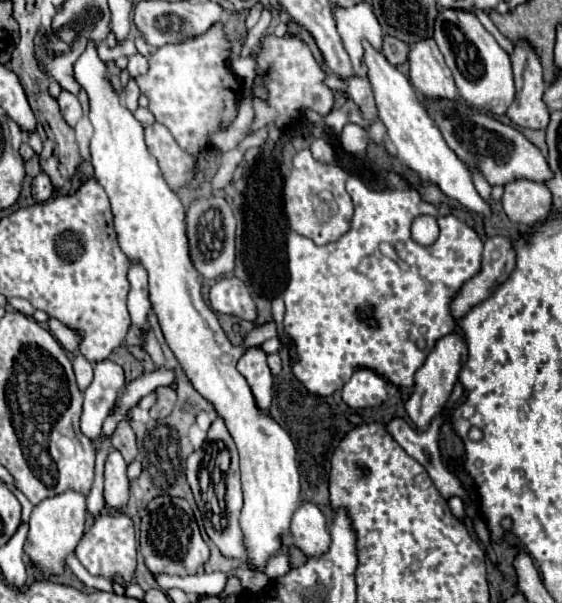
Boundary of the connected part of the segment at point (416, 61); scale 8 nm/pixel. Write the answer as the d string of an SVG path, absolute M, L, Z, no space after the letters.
M421 39L409 49L409 79L425 97L457 99L453 75L433 39Z

